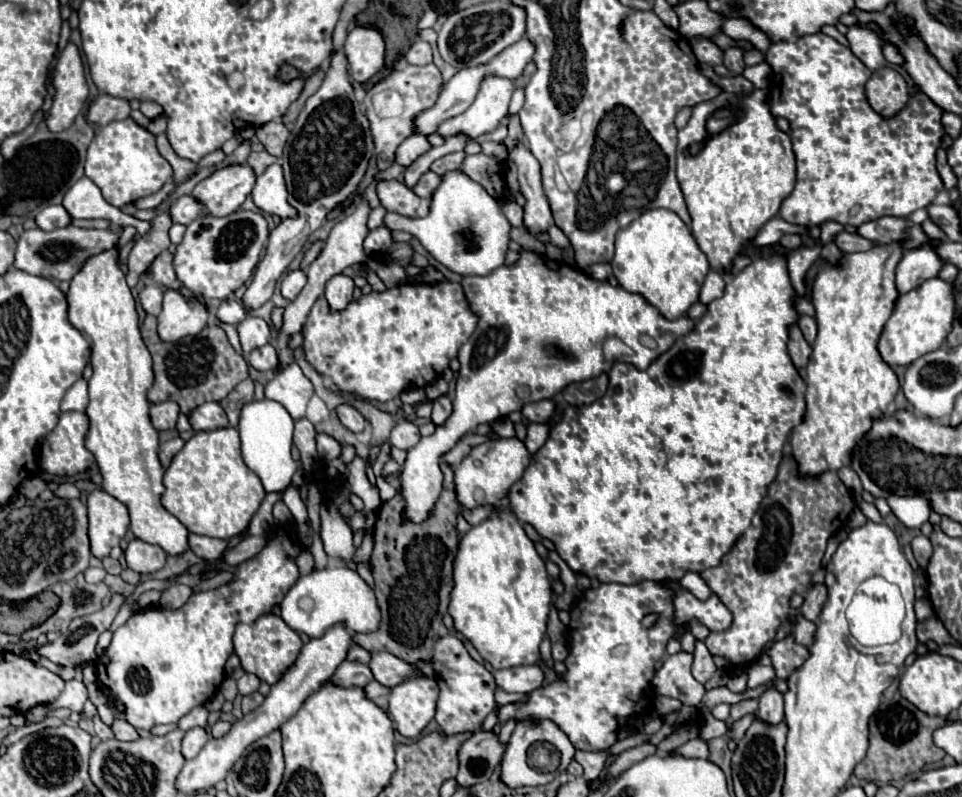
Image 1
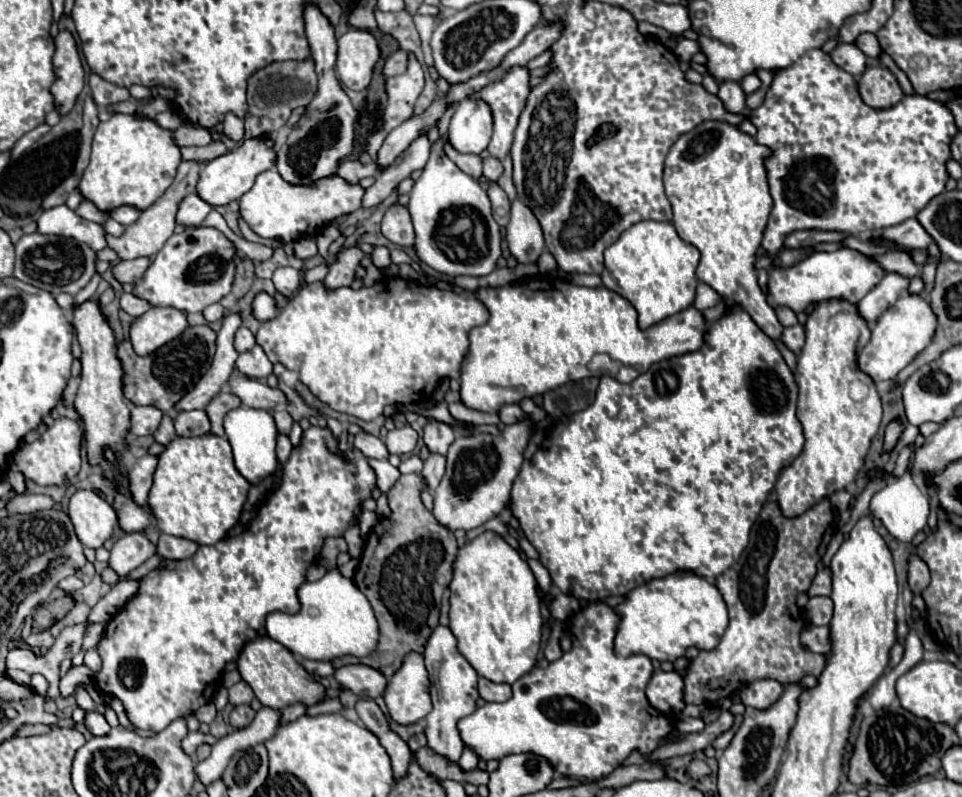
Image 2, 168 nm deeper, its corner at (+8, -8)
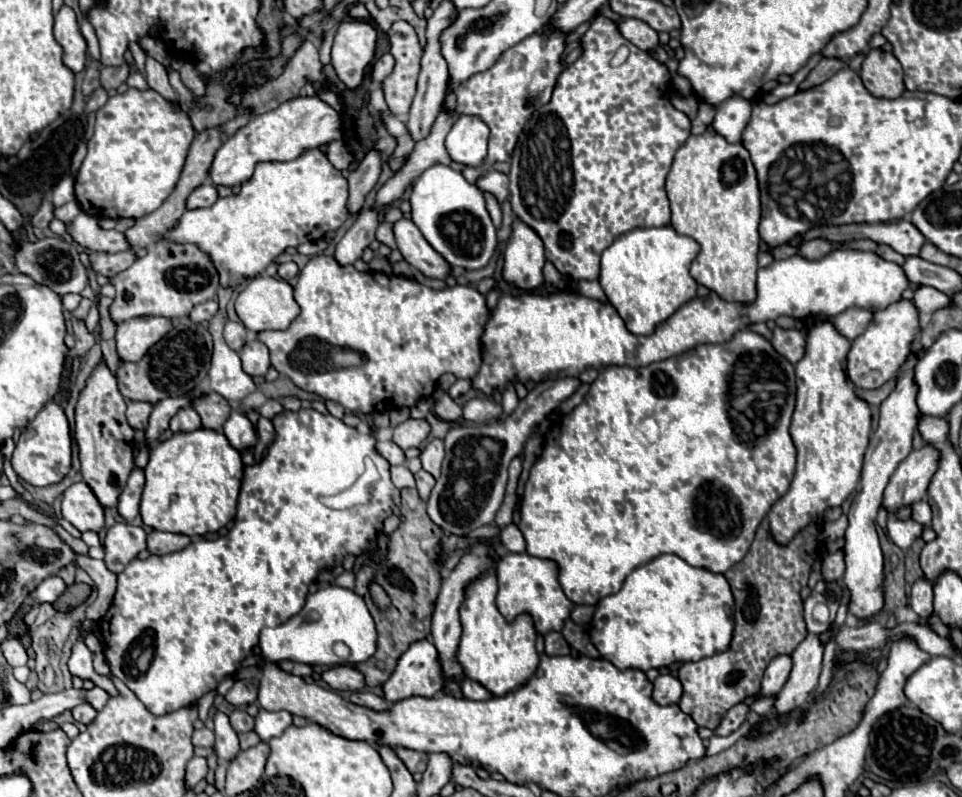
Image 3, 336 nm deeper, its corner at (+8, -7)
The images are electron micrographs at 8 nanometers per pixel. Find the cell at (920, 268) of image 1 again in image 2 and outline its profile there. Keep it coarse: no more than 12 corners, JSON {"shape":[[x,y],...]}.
{"shape":[[898,272],[884,278],[858,302],[858,312],[874,322],[908,290]]}

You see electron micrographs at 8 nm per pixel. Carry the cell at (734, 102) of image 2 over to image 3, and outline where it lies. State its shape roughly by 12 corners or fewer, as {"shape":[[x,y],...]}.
{"shape":[[730,97],[716,109],[712,129],[738,143],[750,103]]}

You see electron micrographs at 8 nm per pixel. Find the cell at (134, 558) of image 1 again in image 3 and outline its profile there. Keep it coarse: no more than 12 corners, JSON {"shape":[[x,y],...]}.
{"shape":[[130,523],[108,527],[104,563],[112,573],[146,549],[146,533]]}

